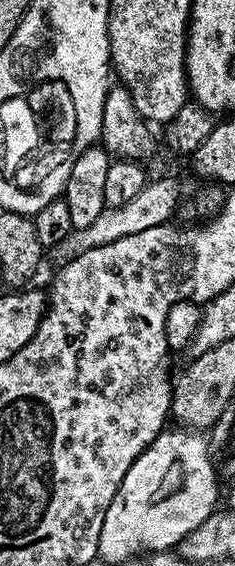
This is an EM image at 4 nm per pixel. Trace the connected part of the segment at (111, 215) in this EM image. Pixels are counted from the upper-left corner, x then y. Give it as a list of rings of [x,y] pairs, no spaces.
[[[160,177],[157,179],[157,181],[149,180],[144,186],[142,187],[142,191],[138,191],[138,195],[134,195],[134,199],[130,199],[126,204],[124,204],[122,207],[118,207],[117,209],[109,209],[105,208],[104,213],[102,215],[98,215],[98,219],[94,219],[94,223],[90,223],[90,227],[86,227],[85,229],[78,229],[73,231],[72,234],[66,238],[66,240],[61,243],[60,246],[58,246],[58,253],[61,253],[61,258],[67,259],[69,257],[77,257],[79,253],[85,253],[86,251],[90,251],[94,247],[102,247],[106,243],[114,243],[114,239],[122,239],[126,235],[134,235],[138,231],[146,231],[146,227],[154,227],[155,225],[162,225],[168,222],[171,222],[173,220],[172,217],[176,213],[176,208],[178,208],[180,205],[180,185],[178,182],[175,181],[172,177]]]

